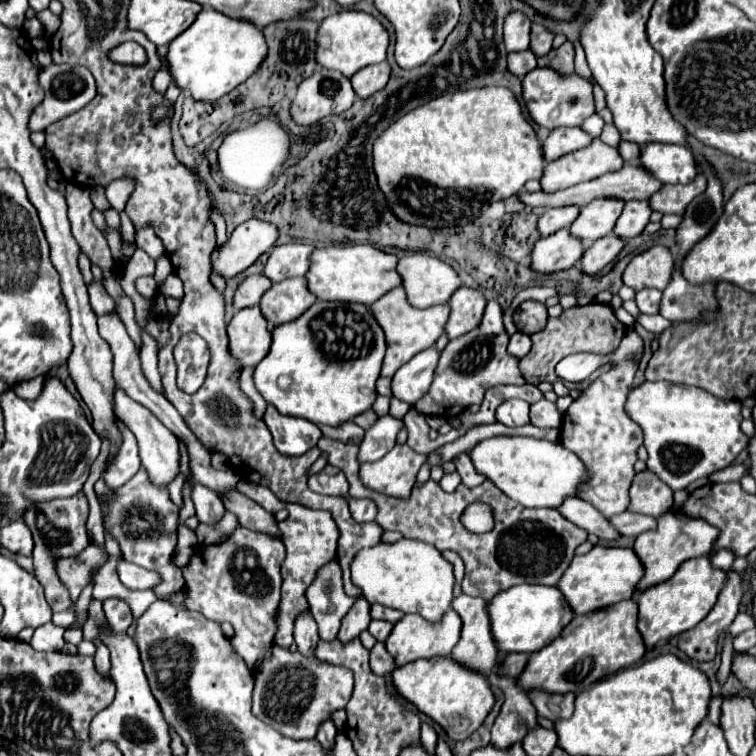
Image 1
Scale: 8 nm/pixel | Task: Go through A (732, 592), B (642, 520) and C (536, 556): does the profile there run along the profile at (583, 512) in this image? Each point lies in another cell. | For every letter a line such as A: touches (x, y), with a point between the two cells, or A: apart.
A: apart
B: touches (614, 526)
C: touches (572, 521)

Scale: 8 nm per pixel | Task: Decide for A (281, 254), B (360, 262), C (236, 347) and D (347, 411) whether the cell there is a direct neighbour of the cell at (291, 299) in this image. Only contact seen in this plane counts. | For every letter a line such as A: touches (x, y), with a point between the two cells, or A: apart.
A: touches (288, 277)
B: touches (309, 289)
C: touches (263, 316)
D: touches (296, 317)

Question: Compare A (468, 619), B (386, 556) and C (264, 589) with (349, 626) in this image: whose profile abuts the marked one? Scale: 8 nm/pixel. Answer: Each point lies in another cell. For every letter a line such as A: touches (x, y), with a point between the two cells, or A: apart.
A: apart
B: touches (366, 599)
C: apart

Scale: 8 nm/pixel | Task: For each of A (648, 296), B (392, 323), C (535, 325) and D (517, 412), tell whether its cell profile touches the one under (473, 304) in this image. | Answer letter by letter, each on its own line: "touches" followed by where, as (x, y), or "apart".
A: apart
B: touches (447, 317)
C: apart
D: apart

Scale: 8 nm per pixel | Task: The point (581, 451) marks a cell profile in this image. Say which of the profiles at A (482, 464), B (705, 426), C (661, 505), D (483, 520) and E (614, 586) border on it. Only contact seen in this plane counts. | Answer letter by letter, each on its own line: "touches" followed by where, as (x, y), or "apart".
A: touches (581, 461)
B: touches (630, 417)
C: touches (628, 492)
D: apart
E: apart

